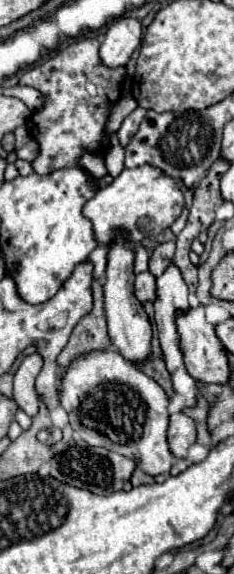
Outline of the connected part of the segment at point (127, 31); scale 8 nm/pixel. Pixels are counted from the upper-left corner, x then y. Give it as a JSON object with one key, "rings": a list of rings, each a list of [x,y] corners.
{"rings":[[[122,16],[116,18],[104,36],[104,42],[100,46],[100,58],[106,66],[116,68],[124,66],[132,52],[138,48],[142,40],[142,24],[136,18]]]}

